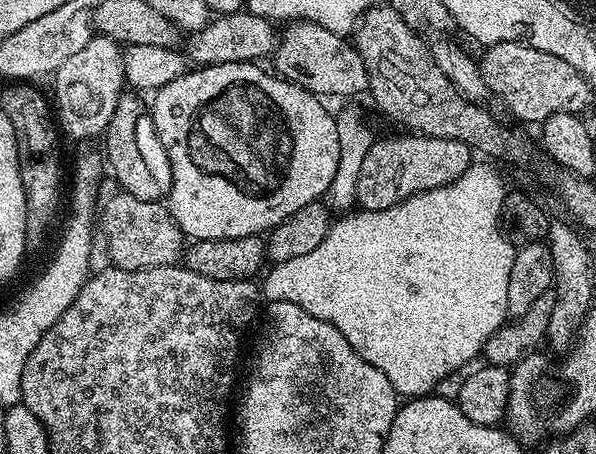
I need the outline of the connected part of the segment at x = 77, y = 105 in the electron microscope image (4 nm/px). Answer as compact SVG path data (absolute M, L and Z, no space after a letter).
M93 36L92 40L86 43L86 47L82 47L82 51L70 55L70 59L66 59L66 63L56 69L54 80L54 117L63 136L73 137L76 141L88 141L96 136L99 138L106 133L115 107L126 89L124 49L120 42L112 37Z

